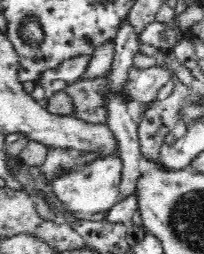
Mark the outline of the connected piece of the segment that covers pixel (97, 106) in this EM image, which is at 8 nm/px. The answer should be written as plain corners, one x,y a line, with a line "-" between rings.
109,73
78,79
63,90
72,105
72,117
90,125
107,124
107,93
113,91

